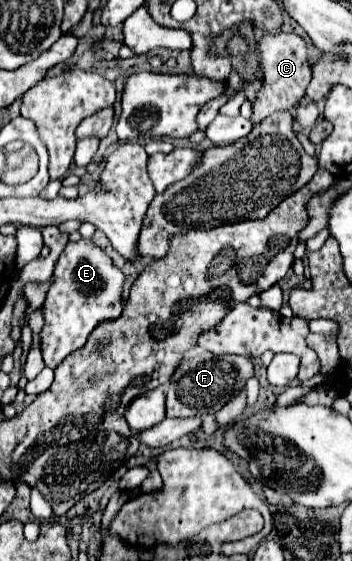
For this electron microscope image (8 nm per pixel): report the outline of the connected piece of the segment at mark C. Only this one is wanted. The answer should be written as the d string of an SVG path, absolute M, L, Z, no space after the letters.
M268 34L262 38L258 52L262 54L260 64L264 70L266 84L256 98L252 122L262 122L266 116L270 116L276 110L294 108L300 102L300 98L304 96L304 90L306 90L310 76L312 76L308 56L306 56L306 44L296 34Z

